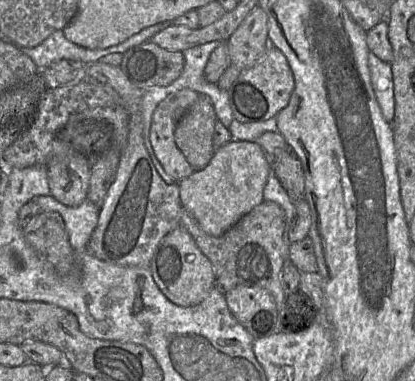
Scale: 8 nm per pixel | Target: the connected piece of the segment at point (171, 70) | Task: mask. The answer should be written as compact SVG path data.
M147 41L125 51L120 68L135 87L143 90L172 83L180 76L184 62L182 51L166 50Z

